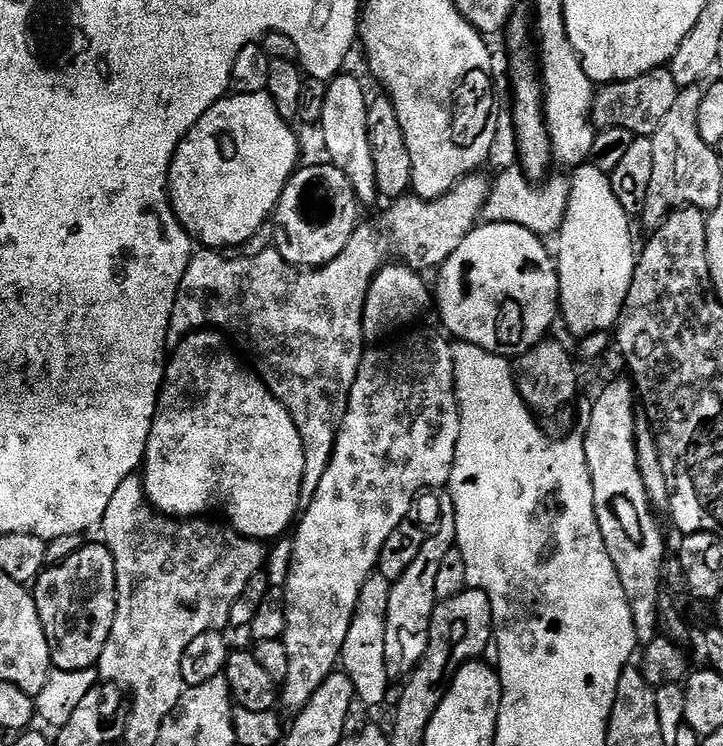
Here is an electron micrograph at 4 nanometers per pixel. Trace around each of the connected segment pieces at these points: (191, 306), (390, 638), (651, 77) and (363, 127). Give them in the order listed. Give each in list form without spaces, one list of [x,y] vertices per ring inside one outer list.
[[[473,174],[459,180],[446,194],[433,200],[422,200],[415,194],[405,194],[380,220],[377,228],[361,223],[346,242],[346,250],[334,258],[334,262],[320,268],[301,270],[288,264],[275,247],[255,258],[221,254],[216,250],[200,250],[186,266],[186,274],[174,302],[174,310],[168,327],[169,341],[179,342],[191,332],[219,330],[225,337],[237,340],[252,355],[251,363],[264,385],[288,408],[294,426],[302,438],[306,470],[302,478],[301,501],[307,502],[318,494],[318,482],[326,475],[326,466],[334,454],[338,430],[348,409],[350,390],[356,381],[358,366],[366,351],[363,334],[363,307],[367,291],[381,268],[395,258],[402,265],[409,265],[420,274],[427,268],[439,269],[462,246],[462,238],[477,227],[483,217],[493,181],[484,174]]]
[[[448,506],[440,516],[436,533],[433,536],[432,533],[425,535],[422,550],[418,553],[418,558],[414,558],[410,570],[406,570],[402,578],[392,581],[390,606],[386,606],[386,670],[389,681],[399,681],[413,667],[414,661],[423,657],[428,648],[432,615],[438,603],[434,590],[434,581],[438,579],[438,562],[442,562],[442,558],[450,554],[455,542],[456,515]]]
[[[655,68],[633,80],[623,80],[617,84],[603,85],[592,98],[592,123],[597,129],[621,128],[637,136],[651,138],[660,127],[666,114],[678,98],[679,86],[674,82],[674,74],[667,68]]]
[[[343,72],[327,83],[325,105],[319,127],[322,130],[327,159],[350,179],[357,201],[366,207],[379,201],[374,160],[370,154],[368,105],[361,82],[350,72]]]

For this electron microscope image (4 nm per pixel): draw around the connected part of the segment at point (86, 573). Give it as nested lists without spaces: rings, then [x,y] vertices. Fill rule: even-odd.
[[[100,542],[85,543],[84,547],[78,550],[78,554],[66,558],[61,564],[45,567],[36,579],[34,595],[38,614],[42,618],[42,630],[46,630],[53,669],[57,672],[69,672],[96,668],[99,665],[102,650],[110,638],[116,613],[116,571],[110,550]]]

